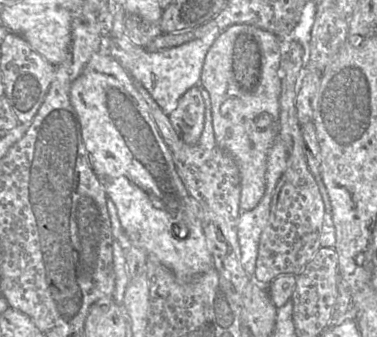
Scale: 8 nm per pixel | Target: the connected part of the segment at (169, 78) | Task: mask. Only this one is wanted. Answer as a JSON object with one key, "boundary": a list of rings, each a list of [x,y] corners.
{"boundary":[[[213,28],[202,38],[157,52],[149,52],[135,45],[126,34],[116,38],[107,36],[104,51],[129,73],[135,83],[141,84],[148,91],[164,114],[169,115],[177,108],[180,98],[189,89],[199,85],[206,54],[221,32]]]}

